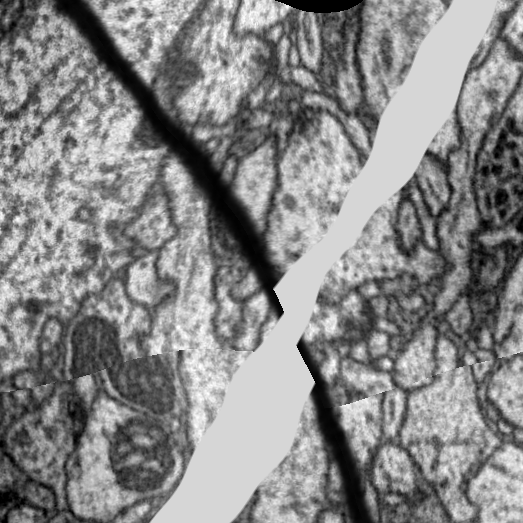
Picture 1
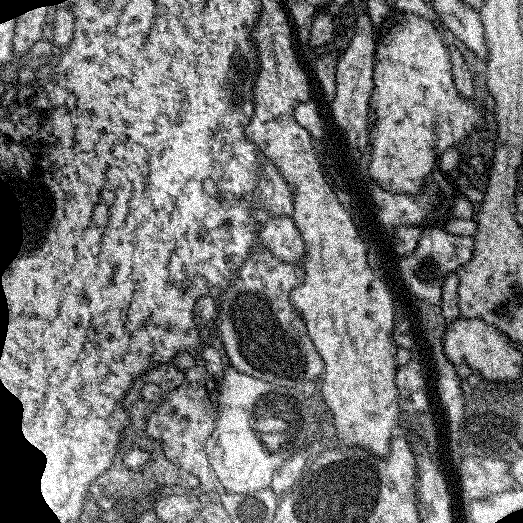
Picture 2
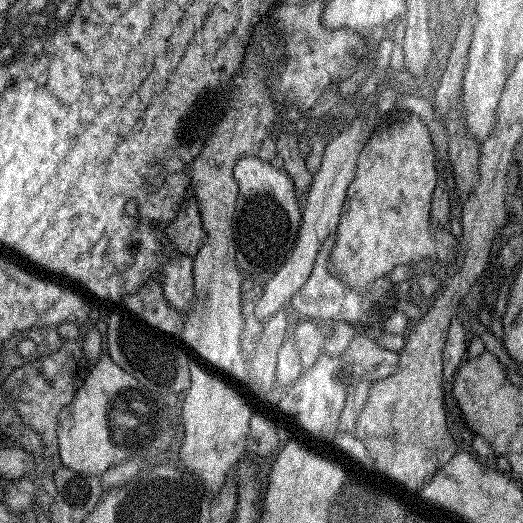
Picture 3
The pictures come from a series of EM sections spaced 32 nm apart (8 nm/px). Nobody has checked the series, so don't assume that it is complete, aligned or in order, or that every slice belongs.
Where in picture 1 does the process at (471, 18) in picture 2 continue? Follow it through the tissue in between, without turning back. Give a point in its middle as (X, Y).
(432, 178)

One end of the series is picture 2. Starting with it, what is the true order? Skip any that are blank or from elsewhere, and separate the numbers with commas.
2, 3, 1

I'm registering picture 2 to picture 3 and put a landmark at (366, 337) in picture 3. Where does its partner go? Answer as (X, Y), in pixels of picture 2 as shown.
(435, 231)

